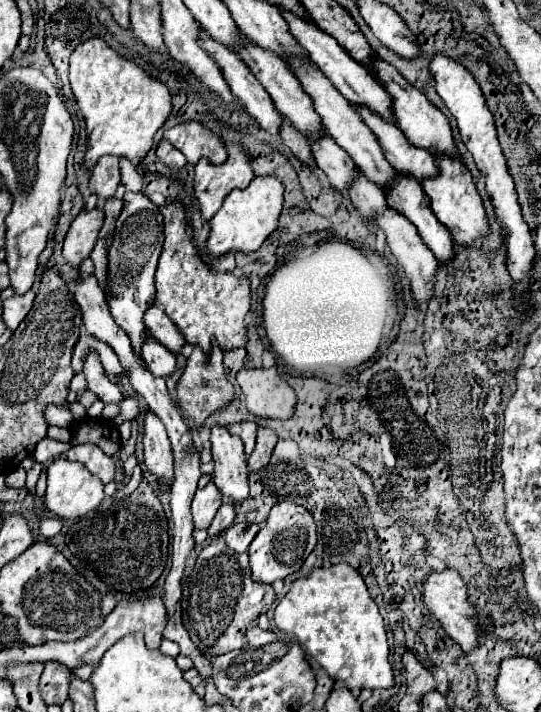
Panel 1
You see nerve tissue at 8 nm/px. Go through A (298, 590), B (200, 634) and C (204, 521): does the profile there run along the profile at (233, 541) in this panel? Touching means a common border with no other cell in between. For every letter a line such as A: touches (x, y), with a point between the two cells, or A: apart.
A: apart
B: touches (230, 547)
C: apart

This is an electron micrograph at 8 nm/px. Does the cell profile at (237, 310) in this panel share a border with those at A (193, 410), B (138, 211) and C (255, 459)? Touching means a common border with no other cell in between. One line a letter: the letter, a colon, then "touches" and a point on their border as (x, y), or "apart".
A: touches (210, 346)
B: touches (159, 254)
C: apart

